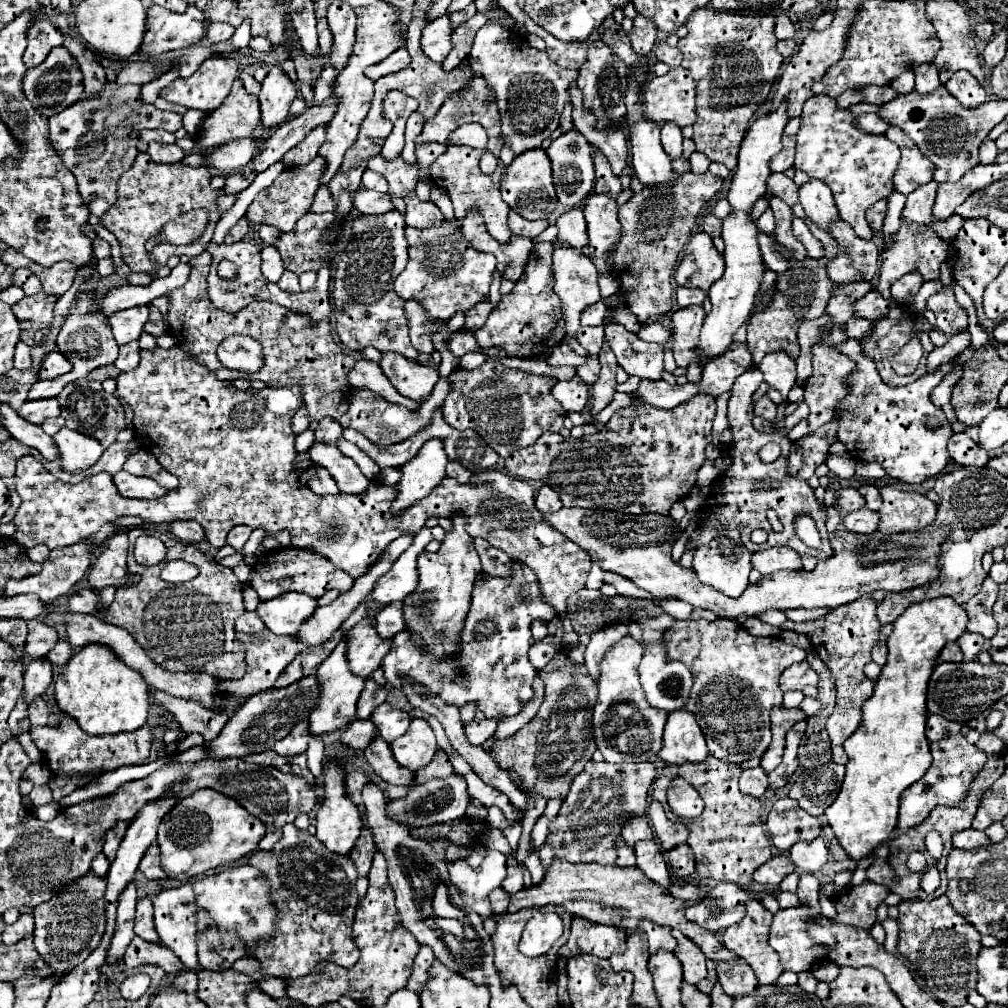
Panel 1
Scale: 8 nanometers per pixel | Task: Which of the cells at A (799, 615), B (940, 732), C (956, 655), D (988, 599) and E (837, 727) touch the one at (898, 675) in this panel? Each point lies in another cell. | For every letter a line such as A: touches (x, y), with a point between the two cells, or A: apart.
A: apart
B: touches (925, 729)
C: touches (943, 648)
D: touches (967, 617)
E: touches (858, 726)

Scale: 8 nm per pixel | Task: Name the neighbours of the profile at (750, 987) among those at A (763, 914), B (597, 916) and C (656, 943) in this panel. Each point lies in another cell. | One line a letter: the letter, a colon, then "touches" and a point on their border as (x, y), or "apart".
A: touches (751, 969)
B: touches (725, 959)
C: apart

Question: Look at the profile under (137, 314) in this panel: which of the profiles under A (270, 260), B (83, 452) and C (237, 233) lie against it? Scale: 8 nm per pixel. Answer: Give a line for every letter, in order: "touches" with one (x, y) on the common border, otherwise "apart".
A: apart
B: apart
C: apart

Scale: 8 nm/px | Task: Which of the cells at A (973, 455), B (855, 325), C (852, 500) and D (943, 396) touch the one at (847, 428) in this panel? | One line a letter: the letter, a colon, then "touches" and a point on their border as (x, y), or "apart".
A: touches (947, 445)
B: touches (854, 338)
C: apart
D: touches (935, 386)

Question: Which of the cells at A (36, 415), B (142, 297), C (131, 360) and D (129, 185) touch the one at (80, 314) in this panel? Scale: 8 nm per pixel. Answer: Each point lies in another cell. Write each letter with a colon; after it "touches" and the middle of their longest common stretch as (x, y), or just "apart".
A: touches (42, 398)
B: touches (96, 311)
C: touches (117, 355)
D: apart

